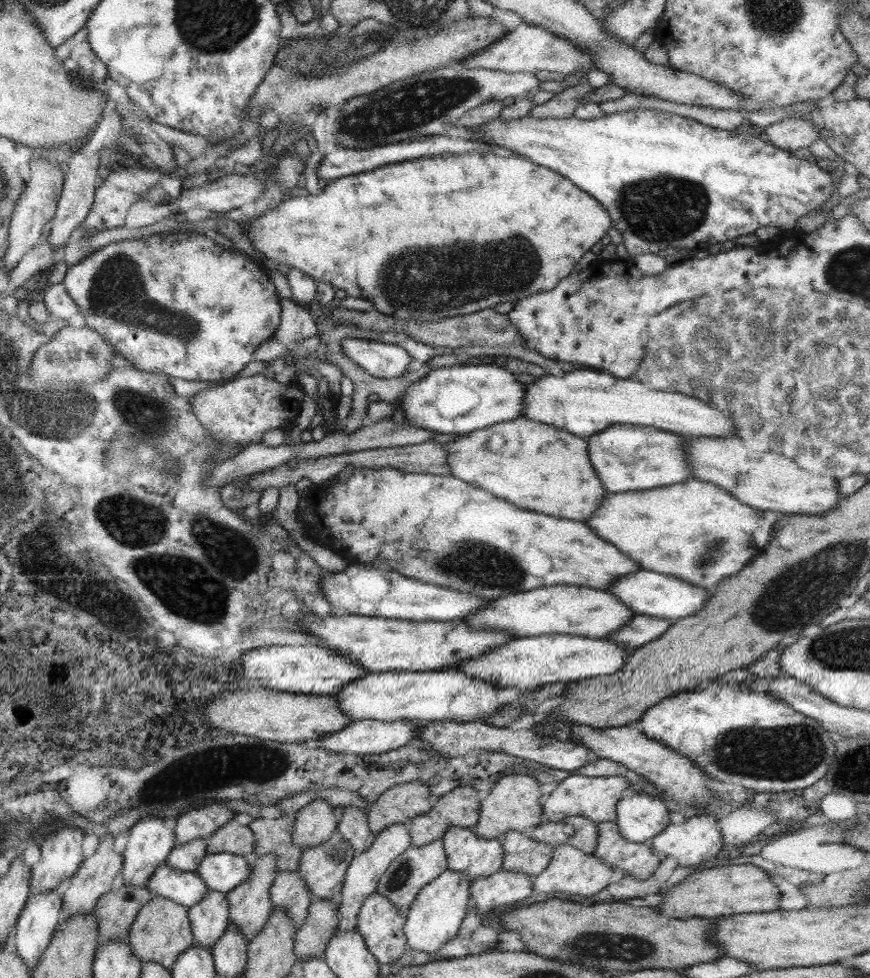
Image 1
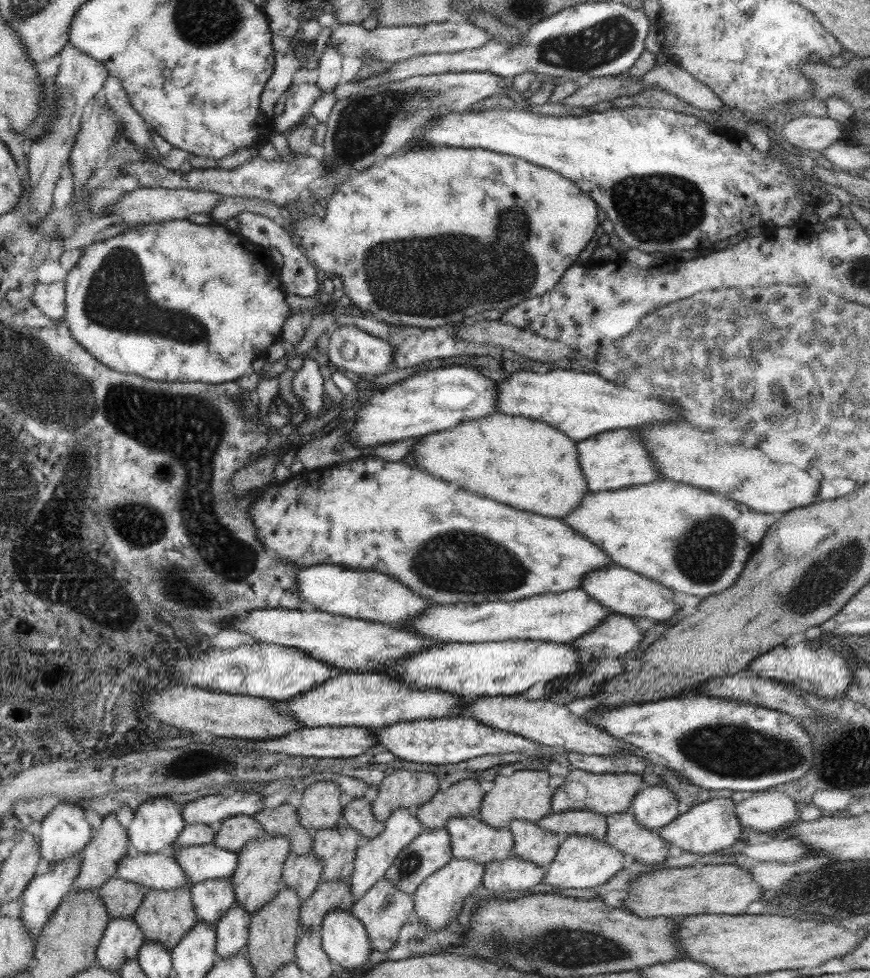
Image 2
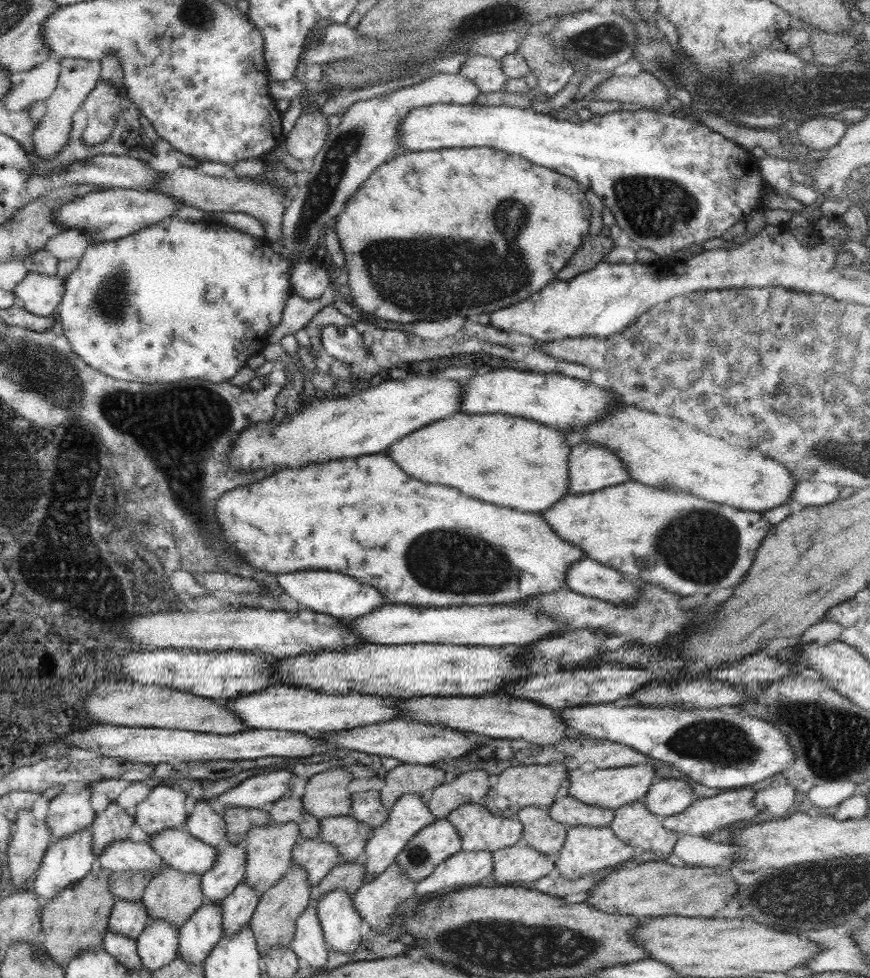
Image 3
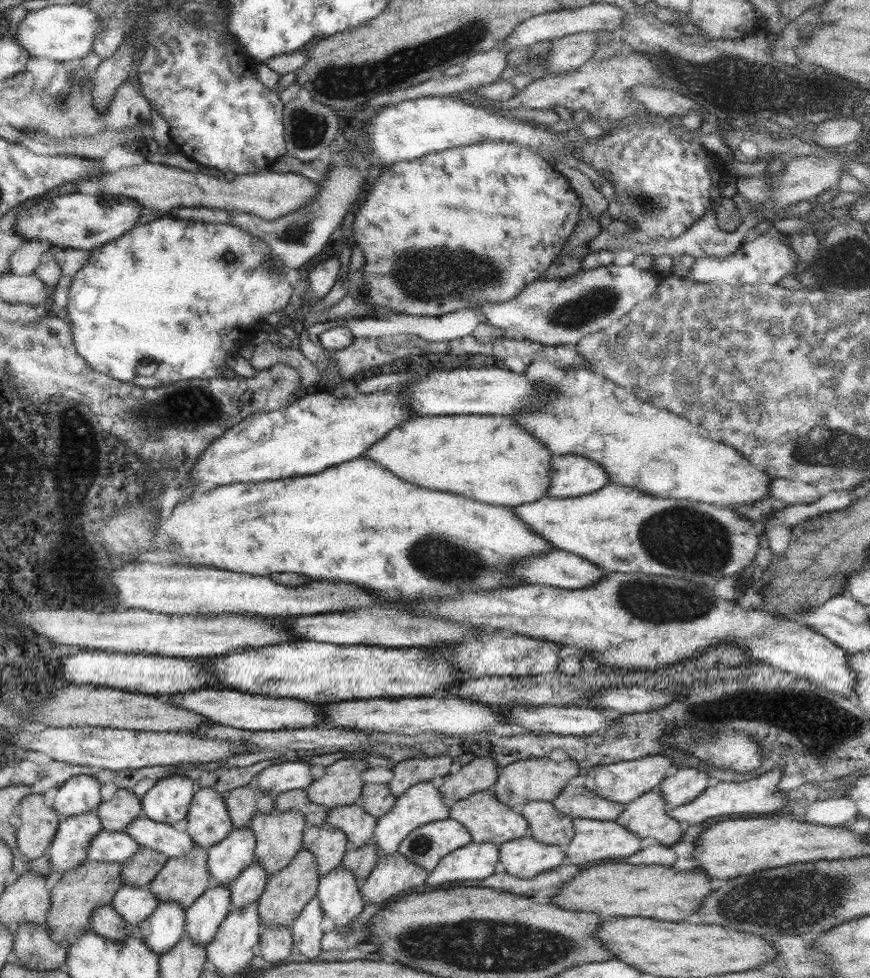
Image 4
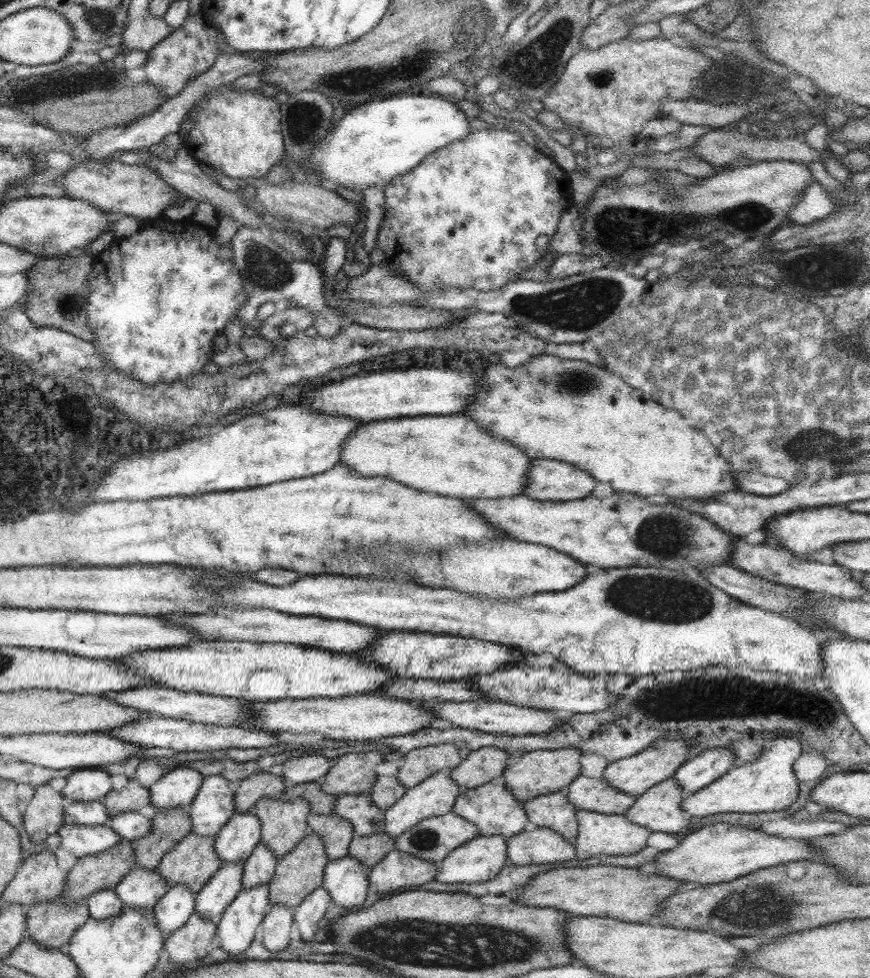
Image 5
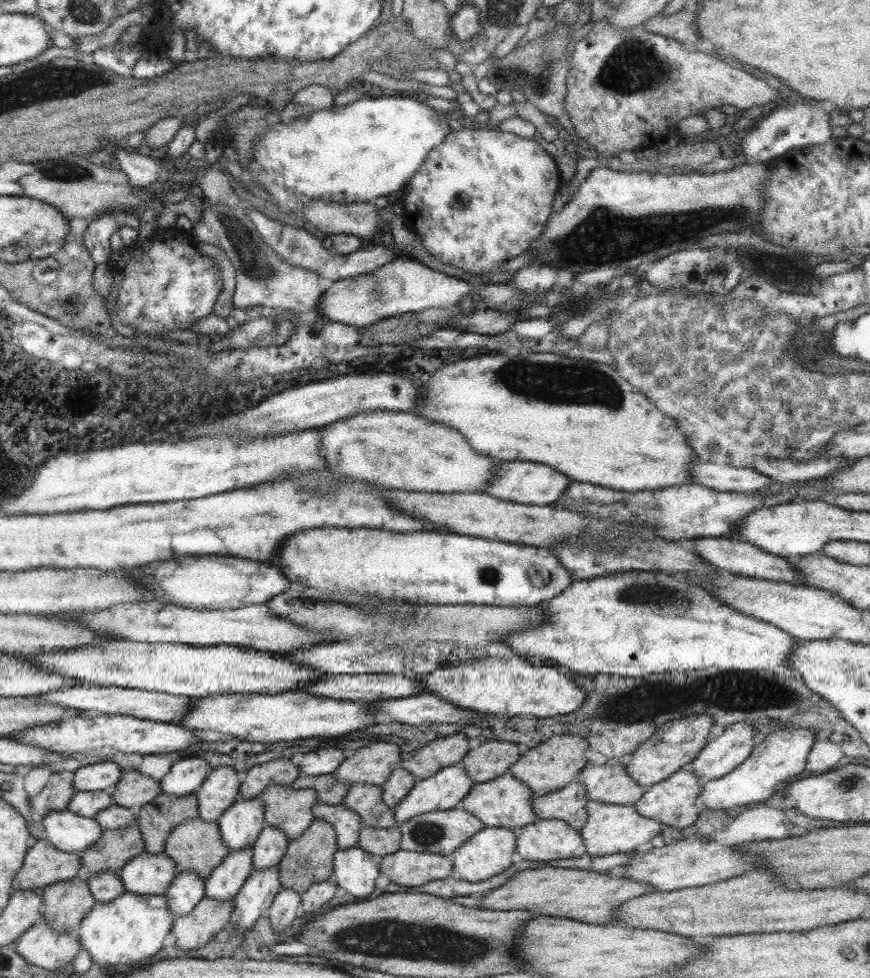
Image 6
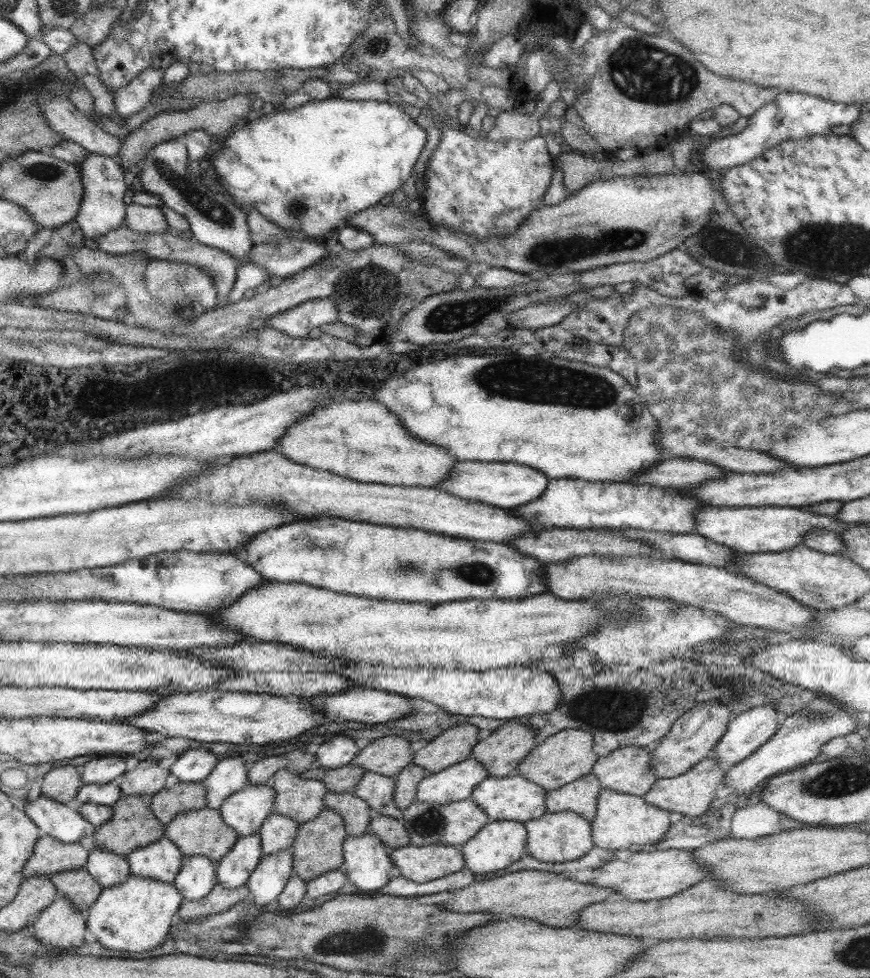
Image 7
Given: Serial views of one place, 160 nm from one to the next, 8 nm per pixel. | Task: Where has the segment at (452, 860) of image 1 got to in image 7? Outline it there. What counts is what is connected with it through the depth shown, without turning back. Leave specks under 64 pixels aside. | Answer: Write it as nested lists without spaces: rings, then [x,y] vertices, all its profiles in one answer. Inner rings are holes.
[[[519,775],[504,778],[487,777],[471,794],[471,799],[486,813],[492,821],[509,820],[525,823],[540,818],[547,812],[545,796],[547,790]]]

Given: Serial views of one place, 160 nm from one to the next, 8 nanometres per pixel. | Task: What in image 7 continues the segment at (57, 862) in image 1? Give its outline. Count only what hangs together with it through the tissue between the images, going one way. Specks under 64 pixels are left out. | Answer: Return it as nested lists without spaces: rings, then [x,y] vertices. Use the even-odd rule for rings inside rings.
[[[120,754],[95,756],[79,768],[80,778],[86,784],[113,783],[126,772],[126,757]]]

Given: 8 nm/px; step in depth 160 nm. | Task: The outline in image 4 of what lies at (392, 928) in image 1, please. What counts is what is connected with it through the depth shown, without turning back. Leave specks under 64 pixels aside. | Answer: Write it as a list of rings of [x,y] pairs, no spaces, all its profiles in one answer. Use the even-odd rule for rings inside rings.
[[[398,852],[380,854],[371,873],[359,883],[364,900],[378,909],[399,896],[409,893],[411,888],[423,887],[429,872]]]

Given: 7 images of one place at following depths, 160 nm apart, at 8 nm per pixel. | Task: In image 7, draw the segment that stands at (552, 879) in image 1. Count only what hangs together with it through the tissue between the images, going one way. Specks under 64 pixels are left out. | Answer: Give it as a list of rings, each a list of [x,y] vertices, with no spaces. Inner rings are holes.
[[[603,788],[598,795],[595,819],[591,822],[593,844],[611,851],[632,848],[637,844],[653,847],[666,837],[667,830],[671,827],[670,815],[667,810],[648,804],[644,797]]]

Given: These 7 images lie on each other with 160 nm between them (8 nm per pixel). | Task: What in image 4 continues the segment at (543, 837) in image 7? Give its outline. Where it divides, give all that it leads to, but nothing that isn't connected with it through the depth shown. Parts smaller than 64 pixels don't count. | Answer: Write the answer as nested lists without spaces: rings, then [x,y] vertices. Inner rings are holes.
[[[528,835],[501,842],[499,861],[508,874],[518,878],[532,878],[542,871],[566,863],[566,856],[558,846],[544,844]]]

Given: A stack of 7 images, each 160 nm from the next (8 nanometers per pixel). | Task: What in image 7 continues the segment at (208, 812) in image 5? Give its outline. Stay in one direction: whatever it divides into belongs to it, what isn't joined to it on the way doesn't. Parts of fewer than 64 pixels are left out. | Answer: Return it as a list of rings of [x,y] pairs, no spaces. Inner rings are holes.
[[[227,757],[217,761],[212,773],[203,781],[207,788],[207,807],[219,810],[220,805],[234,792],[248,784],[246,761],[242,757]]]

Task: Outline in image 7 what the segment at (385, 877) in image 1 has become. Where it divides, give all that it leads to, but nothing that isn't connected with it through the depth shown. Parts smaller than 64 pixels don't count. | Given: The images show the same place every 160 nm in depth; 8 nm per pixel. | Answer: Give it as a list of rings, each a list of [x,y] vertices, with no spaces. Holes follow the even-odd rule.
[[[470,798],[445,805],[414,801],[403,810],[402,823],[408,831],[410,845],[442,845],[459,848],[470,840],[491,818]]]

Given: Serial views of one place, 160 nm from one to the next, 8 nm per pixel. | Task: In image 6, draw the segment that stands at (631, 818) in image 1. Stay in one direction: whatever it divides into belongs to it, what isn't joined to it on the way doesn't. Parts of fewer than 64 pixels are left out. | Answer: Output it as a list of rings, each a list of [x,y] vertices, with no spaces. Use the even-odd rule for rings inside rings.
[[[748,721],[735,722],[727,726],[721,736],[707,742],[688,768],[703,782],[726,776],[750,756],[754,747],[754,737],[755,730]]]

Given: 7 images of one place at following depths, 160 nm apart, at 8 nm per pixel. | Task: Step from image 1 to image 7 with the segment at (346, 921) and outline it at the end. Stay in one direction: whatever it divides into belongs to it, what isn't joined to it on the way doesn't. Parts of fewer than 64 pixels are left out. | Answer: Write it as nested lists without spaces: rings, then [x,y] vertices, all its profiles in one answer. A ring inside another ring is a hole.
[[[470,756],[434,775],[428,774],[418,783],[416,801],[445,805],[470,799],[472,791],[487,777],[486,767]]]

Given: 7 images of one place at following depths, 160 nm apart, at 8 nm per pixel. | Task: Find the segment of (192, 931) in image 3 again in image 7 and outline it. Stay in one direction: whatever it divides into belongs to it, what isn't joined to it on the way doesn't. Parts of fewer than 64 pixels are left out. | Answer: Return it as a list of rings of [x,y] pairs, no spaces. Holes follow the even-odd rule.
[[[259,832],[238,837],[230,852],[216,864],[217,882],[225,889],[244,886],[251,872],[258,866],[262,854]]]

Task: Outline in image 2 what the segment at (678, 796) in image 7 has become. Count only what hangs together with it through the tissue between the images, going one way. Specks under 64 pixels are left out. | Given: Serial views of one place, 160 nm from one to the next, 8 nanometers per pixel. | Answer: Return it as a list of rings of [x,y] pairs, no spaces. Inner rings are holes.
[[[627,811],[607,815],[605,841],[622,854],[631,854],[635,861],[653,868],[663,865],[671,847],[658,833],[638,824]]]

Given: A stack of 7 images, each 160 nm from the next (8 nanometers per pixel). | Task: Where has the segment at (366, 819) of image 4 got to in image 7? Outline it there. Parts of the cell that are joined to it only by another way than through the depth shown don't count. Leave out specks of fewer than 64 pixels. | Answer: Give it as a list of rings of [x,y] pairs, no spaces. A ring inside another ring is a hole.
[[[365,773],[353,793],[366,801],[373,815],[386,815],[402,822],[403,812],[394,800],[394,778],[382,774]]]

